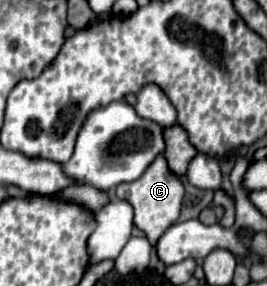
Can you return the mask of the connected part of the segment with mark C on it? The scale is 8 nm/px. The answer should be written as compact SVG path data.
M158 155L140 179L130 181L130 183L120 183L116 187L116 197L122 199L122 201L128 201L134 207L134 225L140 231L144 231L148 241L154 245L158 241L160 233L164 233L164 229L168 229L172 223L178 221L182 201L184 201L184 185L168 169L166 159L162 155Z

